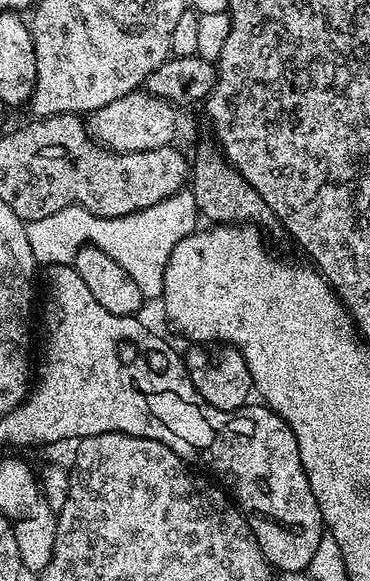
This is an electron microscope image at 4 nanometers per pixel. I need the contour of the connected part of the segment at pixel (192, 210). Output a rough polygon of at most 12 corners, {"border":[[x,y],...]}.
{"border":[[191,190],[126,217],[67,207],[27,220],[37,264],[102,249],[159,300],[197,230]]}

